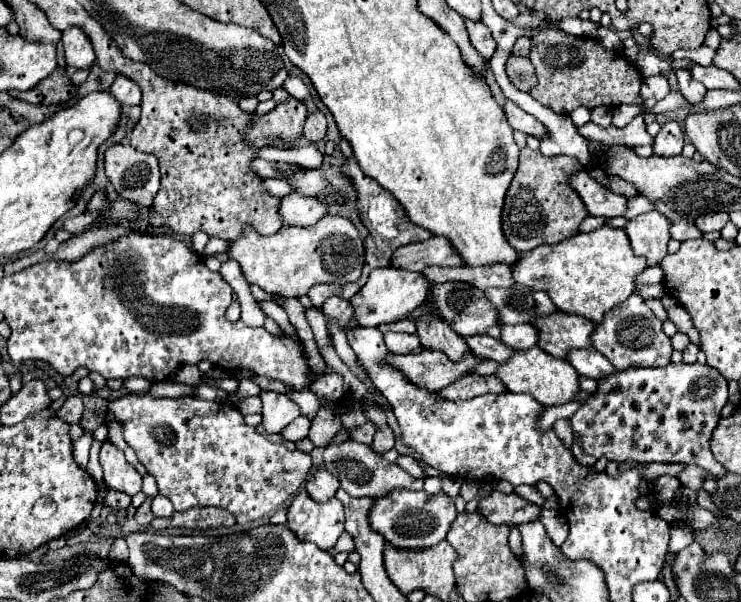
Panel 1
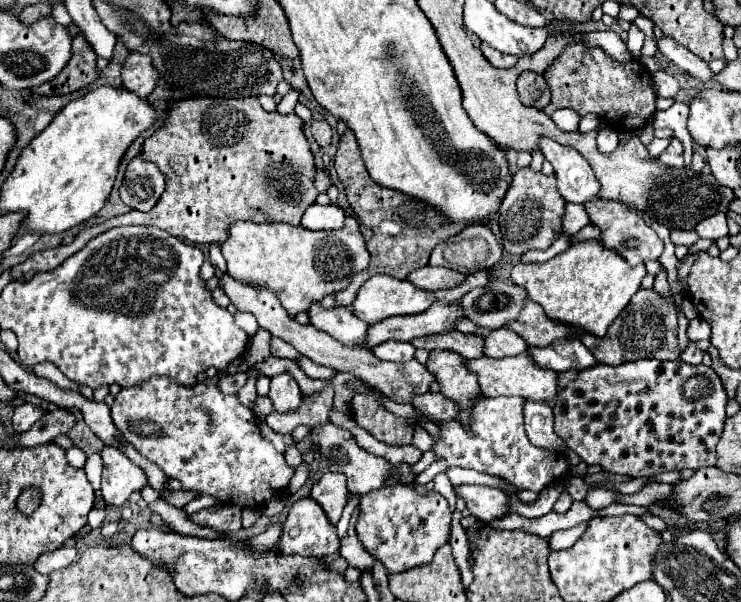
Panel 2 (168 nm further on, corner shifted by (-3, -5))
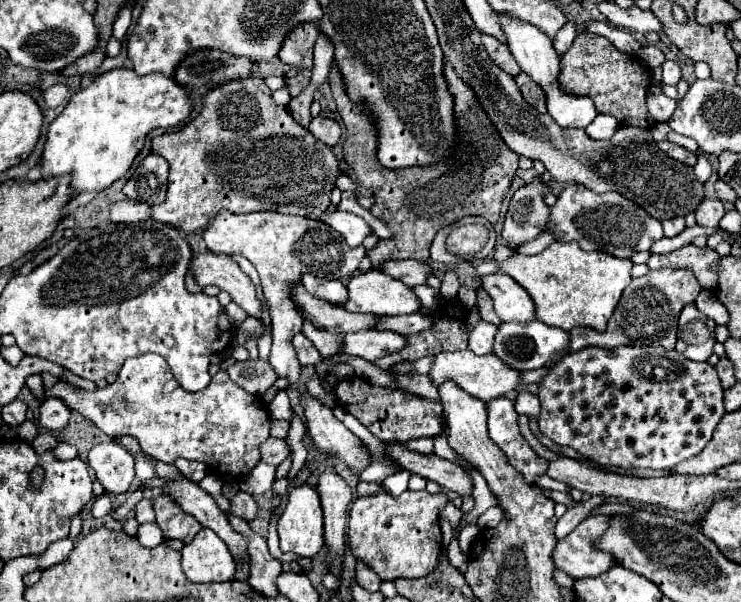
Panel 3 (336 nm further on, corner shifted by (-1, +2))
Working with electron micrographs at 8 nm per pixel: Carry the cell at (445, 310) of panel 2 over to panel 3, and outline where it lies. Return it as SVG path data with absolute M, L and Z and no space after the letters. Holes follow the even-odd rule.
M303 285L293 289L293 299L297 301L297 309L301 309L303 319L309 319L319 331L329 333L357 333L363 329L375 329L379 317L377 315L363 315L351 313L347 309L333 309L333 305L325 305L325 301L317 297L309 297Z

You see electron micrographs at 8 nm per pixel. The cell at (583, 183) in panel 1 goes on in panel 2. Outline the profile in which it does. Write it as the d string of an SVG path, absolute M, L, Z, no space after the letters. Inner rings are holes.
M541 140L545 160L555 168L557 188L567 202L585 204L589 198L597 198L599 182L593 176L587 160L569 146L561 146L555 140Z

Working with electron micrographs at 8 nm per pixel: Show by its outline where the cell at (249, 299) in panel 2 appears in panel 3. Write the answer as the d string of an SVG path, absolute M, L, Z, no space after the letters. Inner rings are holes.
M195 253L191 261L191 269L195 275L197 285L217 285L221 291L227 291L231 299L247 311L247 315L261 319L263 309L267 307L265 301L257 297L257 287L247 273L239 269L227 255L213 255L213 253Z

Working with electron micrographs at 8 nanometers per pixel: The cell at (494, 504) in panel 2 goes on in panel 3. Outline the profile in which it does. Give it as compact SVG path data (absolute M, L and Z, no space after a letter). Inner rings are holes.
M387 445L387 453L403 469L409 469L411 473L421 475L425 479L431 479L431 481L439 483L441 487L445 487L453 493L459 493L461 497L469 497L473 493L471 475L463 467L459 467L457 463L451 463L435 453L419 455L419 453L413 453L413 451L397 447L397 445L395 447Z

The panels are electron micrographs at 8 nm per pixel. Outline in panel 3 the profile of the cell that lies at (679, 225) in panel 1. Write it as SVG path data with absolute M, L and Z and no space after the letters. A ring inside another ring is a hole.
M677 217L677 219L663 221L663 229L665 229L665 237L675 237L685 229L685 219Z

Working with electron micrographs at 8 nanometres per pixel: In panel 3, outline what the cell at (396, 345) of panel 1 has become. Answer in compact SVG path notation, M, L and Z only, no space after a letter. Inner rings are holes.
M367 329L365 333L347 333L343 341L347 355L359 355L367 361L399 353L407 347L407 339L401 333L377 329Z

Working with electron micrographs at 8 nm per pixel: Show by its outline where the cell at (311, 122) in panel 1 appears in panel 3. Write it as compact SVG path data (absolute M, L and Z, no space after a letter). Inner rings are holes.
M315 117L309 125L309 131L319 139L323 141L325 145L333 147L337 145L339 137L341 137L341 129L339 129L339 123L333 121L333 119L327 119L327 117Z

